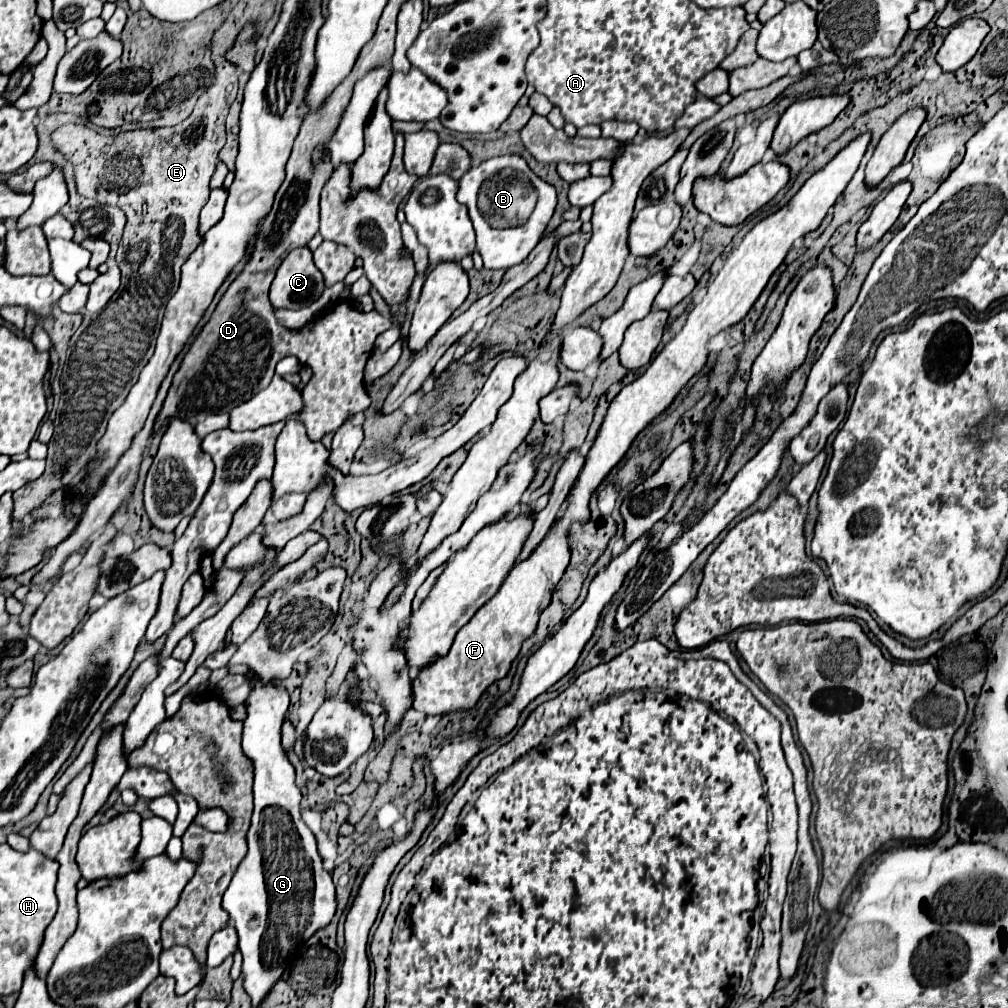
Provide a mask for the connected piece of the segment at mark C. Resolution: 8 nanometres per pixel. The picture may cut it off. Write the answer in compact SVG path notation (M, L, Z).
M298 247L278 267L270 287L270 301L276 309L302 309L316 301L324 287L324 275L314 265L312 251Z

